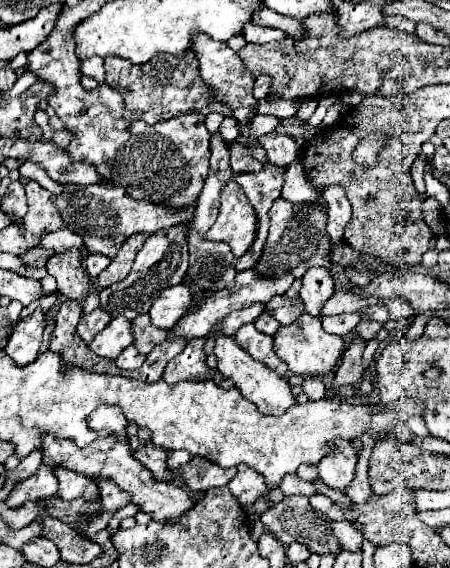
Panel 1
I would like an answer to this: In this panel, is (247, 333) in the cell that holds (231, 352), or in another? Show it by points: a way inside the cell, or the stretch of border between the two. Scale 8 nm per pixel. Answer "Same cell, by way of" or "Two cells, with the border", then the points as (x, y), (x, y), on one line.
Two cells, with the border (234, 337), (236, 344), (239, 344), (242, 350), (245, 350), (254, 360), (271, 368), (279, 375), (288, 378)

